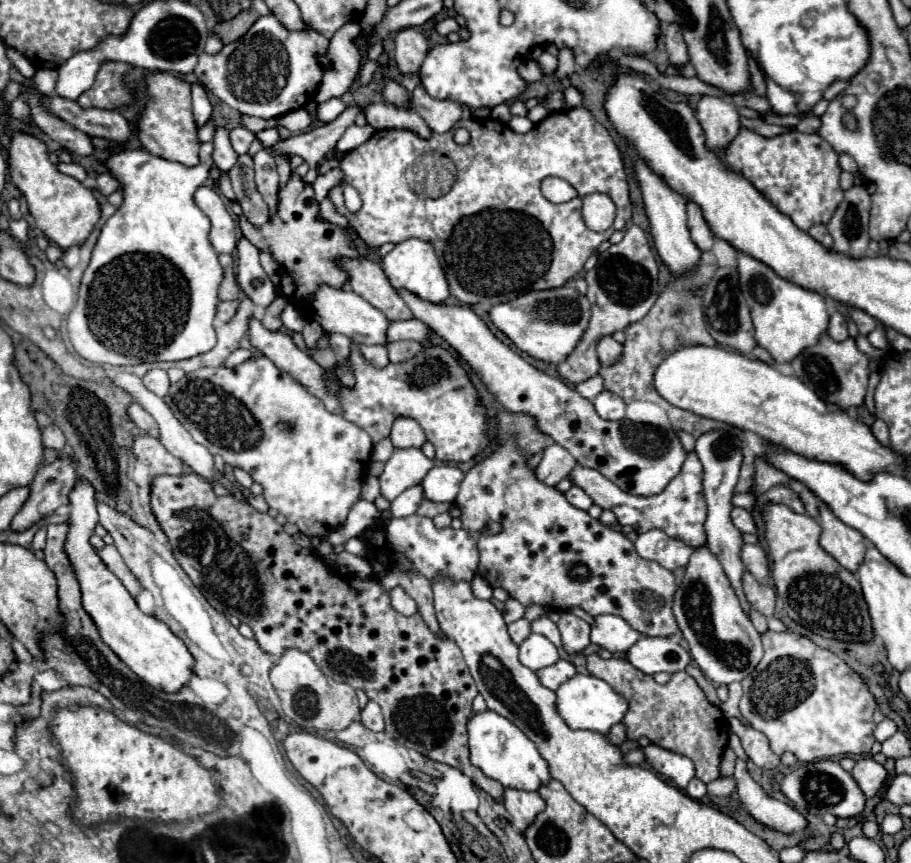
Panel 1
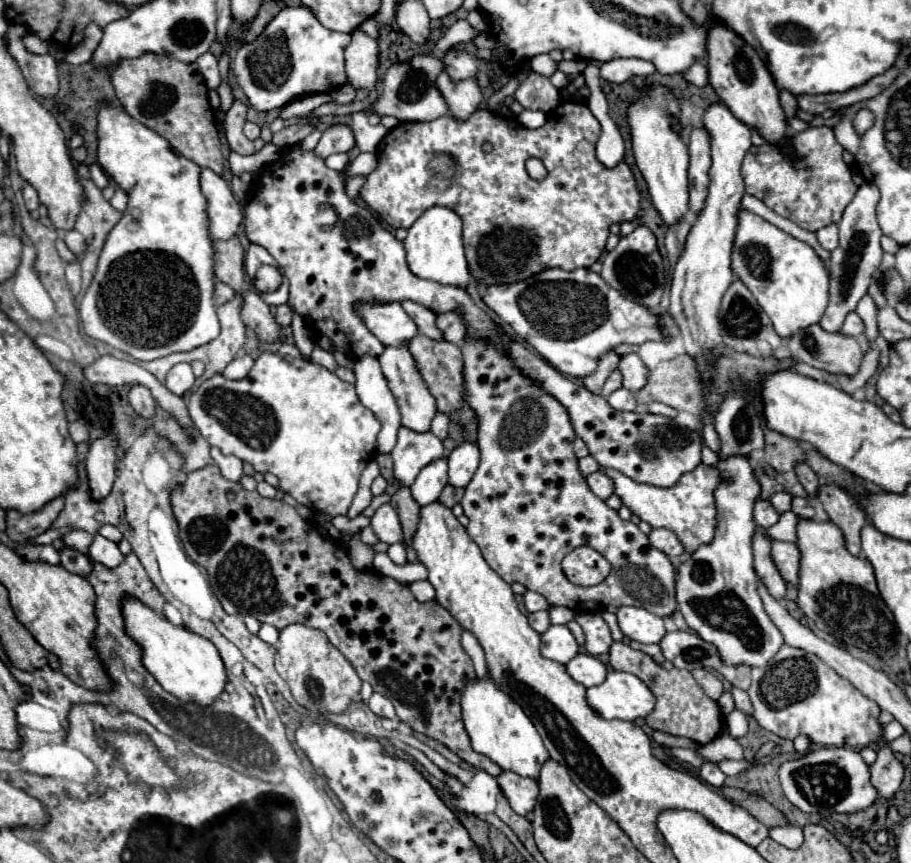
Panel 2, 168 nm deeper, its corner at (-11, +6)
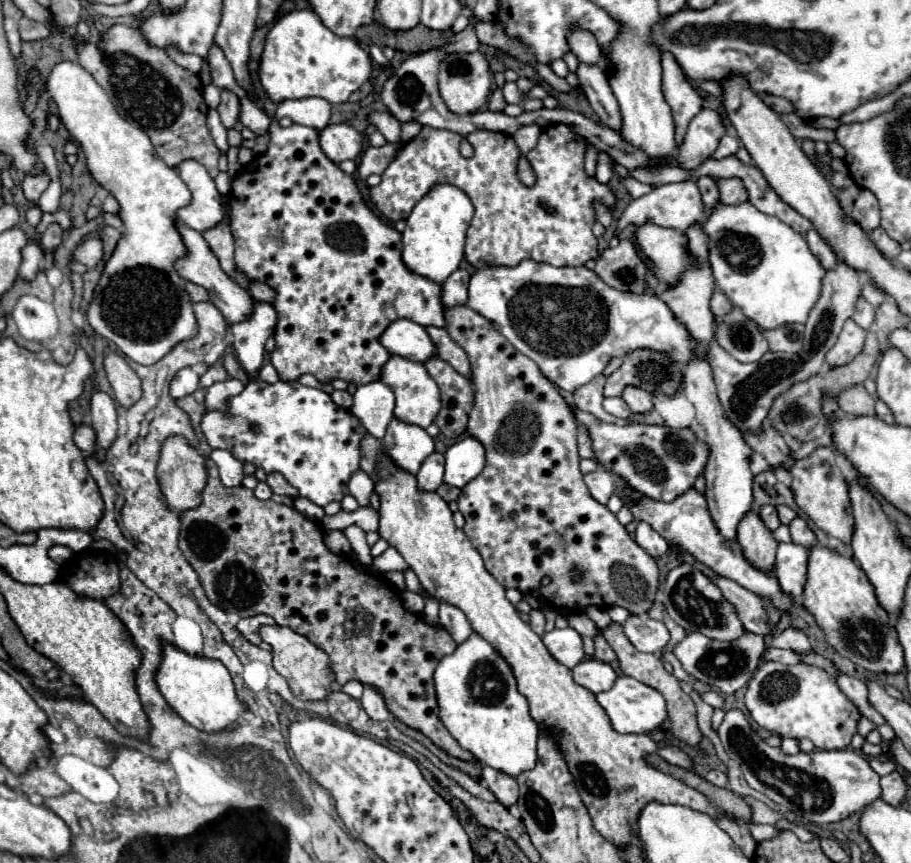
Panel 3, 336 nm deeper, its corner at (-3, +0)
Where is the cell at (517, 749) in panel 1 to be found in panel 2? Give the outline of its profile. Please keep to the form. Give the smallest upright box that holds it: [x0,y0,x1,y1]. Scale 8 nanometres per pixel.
[461,674,549,778]

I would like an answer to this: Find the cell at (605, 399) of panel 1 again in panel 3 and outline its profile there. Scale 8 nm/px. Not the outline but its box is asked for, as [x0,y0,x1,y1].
[603,398,631,418]

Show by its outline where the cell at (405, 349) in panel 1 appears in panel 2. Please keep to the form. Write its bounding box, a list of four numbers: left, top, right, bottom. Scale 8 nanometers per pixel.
[409,334,465,414]

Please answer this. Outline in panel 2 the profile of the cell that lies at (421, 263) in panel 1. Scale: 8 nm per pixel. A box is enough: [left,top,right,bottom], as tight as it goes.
[403,206,469,288]

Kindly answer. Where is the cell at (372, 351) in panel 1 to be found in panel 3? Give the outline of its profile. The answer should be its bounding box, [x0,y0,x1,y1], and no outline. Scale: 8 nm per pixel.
[381,356,441,428]

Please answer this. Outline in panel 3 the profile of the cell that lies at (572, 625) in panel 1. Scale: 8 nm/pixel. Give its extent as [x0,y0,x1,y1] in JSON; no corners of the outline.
[593,634,617,664]

